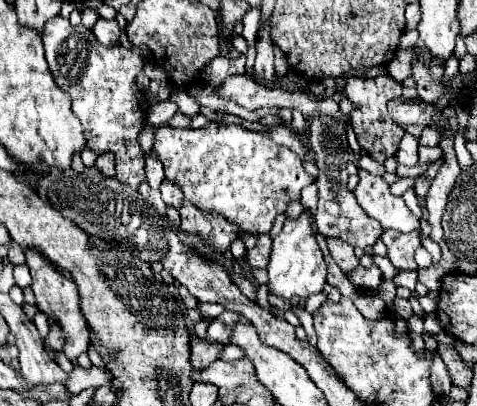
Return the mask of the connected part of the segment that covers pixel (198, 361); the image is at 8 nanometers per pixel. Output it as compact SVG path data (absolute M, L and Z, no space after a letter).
M192 334L192 366L194 370L204 370L204 366L210 366L210 362L220 358L222 352L222 344L208 344L206 340L198 340Z

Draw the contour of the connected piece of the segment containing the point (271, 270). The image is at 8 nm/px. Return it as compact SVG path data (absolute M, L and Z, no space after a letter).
M304 210L298 220L286 220L282 226L282 232L274 238L270 262L266 266L268 270L268 294L274 294L284 300L300 298L306 300L312 294L318 294L324 290L326 284L326 262L318 248L316 236L310 226L310 210Z

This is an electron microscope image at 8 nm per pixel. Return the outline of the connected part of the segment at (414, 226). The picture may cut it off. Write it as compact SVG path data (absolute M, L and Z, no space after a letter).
M358 170L358 176L360 182L354 194L370 218L378 220L384 228L398 232L420 232L418 218L408 210L400 196L390 194L390 186L382 176L372 176L364 170Z

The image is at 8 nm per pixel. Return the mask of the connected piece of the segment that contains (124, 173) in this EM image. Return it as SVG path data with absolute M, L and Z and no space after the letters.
M62 16L46 22L42 40L50 72L56 84L70 94L72 112L84 126L88 148L96 154L114 154L116 178L138 190L138 186L146 182L144 152L138 144L138 134L148 112L148 102L136 86L136 76L144 68L142 54L136 48L102 46L94 38L92 30L84 28L82 24L72 26Z

